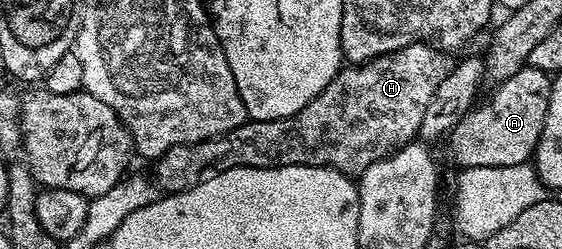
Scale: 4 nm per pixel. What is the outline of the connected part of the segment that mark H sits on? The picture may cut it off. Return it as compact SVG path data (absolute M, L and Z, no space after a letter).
M422 41L420 43L412 43L398 51L393 51L389 55L379 55L367 63L342 66L337 76L327 85L327 89L323 89L323 93L319 93L319 97L315 97L307 105L303 105L303 109L299 109L299 113L295 113L291 117L283 117L275 121L259 121L258 119L253 119L252 121L246 121L243 126L236 127L235 130L227 132L226 135L167 149L167 153L163 153L161 158L156 160L155 167L157 167L157 175L155 174L155 182L161 188L162 192L165 193L190 191L191 189L195 189L195 185L203 185L203 181L207 181L227 169L235 169L236 167L286 167L287 165L333 167L337 171L342 171L344 175L360 177L367 169L367 165L371 165L375 161L387 157L391 152L403 146L403 144L412 143L420 136L421 126L423 125L423 113L427 113L427 105L430 103L431 97L435 97L435 89L439 89L439 81L443 81L443 77L447 77L447 73L451 73L454 62L455 59L452 54L442 53L436 46Z

